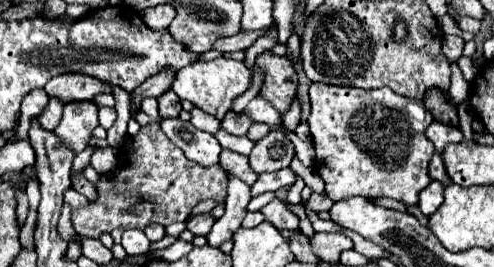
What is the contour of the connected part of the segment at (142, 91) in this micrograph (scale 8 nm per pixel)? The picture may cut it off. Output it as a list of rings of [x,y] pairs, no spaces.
[[[165,67],[163,71],[159,71],[159,75],[153,75],[147,81],[143,81],[143,85],[139,85],[131,93],[131,97],[133,97],[131,101],[139,107],[141,99],[145,99],[145,97],[159,97],[161,93],[165,93],[171,87],[171,81],[173,81],[173,71],[171,71],[171,67]]]

